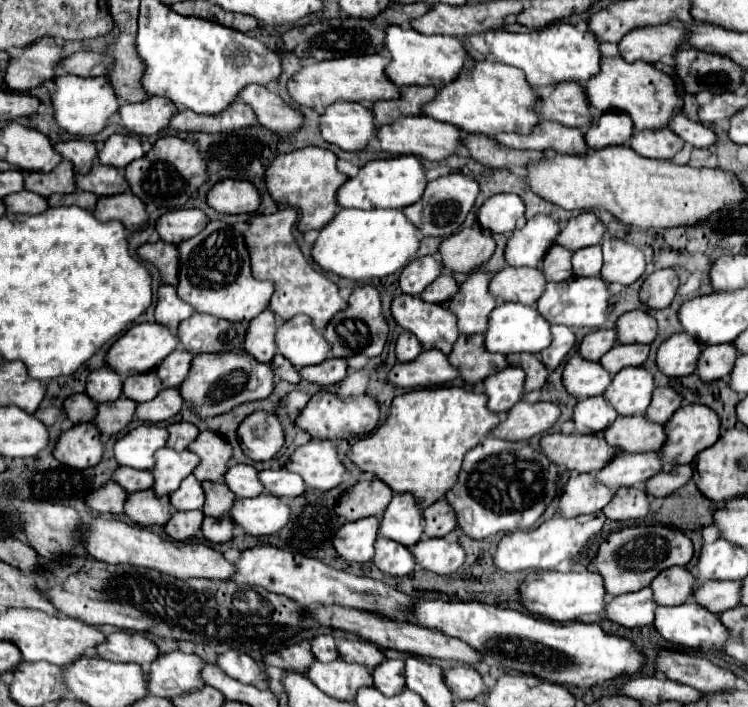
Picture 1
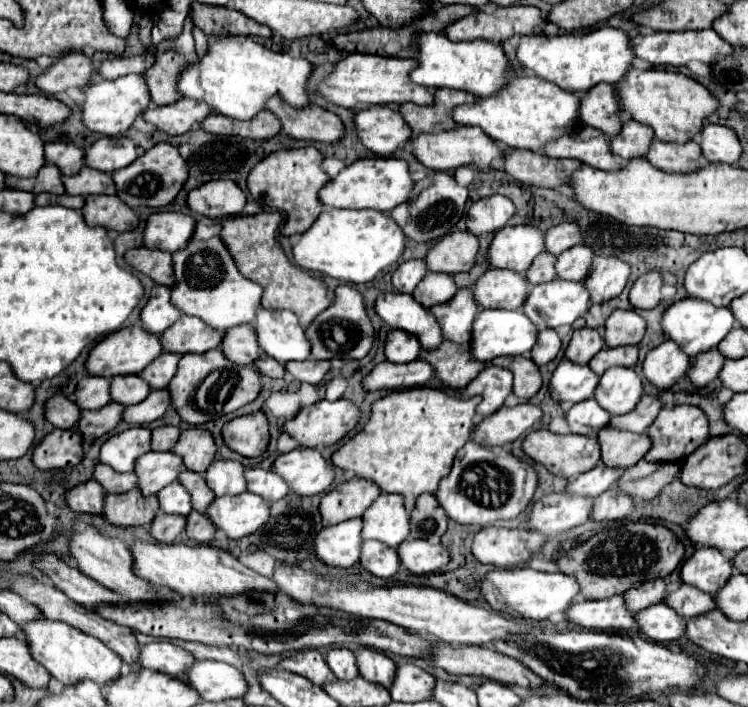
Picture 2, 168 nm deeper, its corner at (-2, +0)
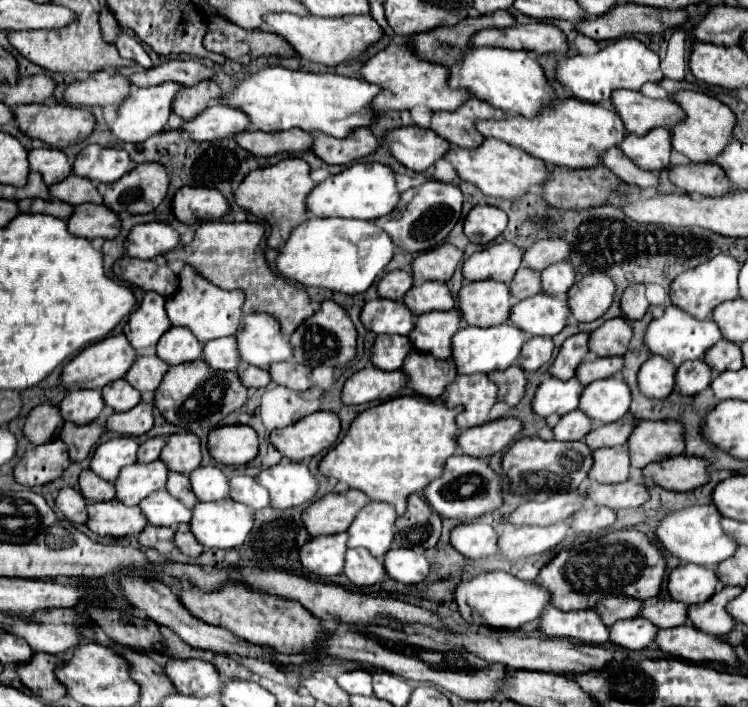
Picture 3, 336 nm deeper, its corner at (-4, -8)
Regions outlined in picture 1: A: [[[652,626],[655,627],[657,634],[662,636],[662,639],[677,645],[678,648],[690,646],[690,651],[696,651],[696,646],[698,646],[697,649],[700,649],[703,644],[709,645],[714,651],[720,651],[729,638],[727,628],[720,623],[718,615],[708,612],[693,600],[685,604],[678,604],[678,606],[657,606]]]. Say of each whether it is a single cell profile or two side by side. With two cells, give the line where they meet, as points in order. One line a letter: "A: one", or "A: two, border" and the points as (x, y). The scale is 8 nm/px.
A: one

